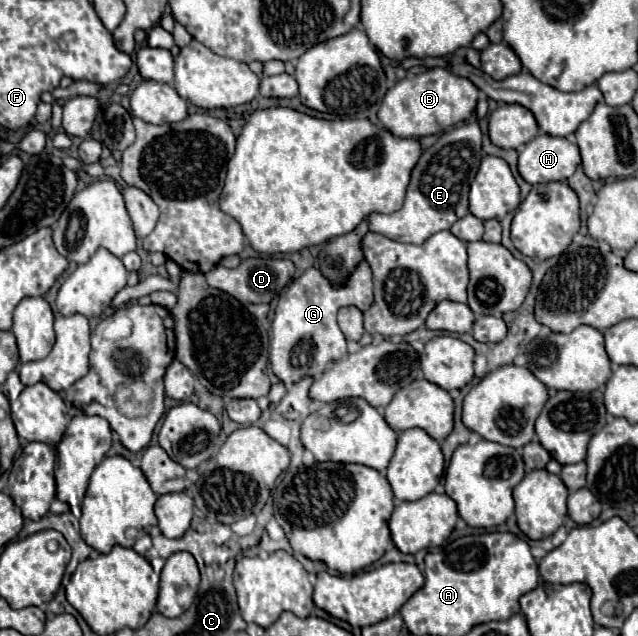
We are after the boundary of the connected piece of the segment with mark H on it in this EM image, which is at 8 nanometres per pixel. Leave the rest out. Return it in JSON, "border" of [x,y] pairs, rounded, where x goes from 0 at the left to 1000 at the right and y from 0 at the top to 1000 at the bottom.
{"border":[[[845,211],[832,223],[826,223],[823,233],[813,239],[810,264],[823,286],[848,289],[864,283],[889,283],[904,267],[908,258],[911,258],[911,248],[908,248],[904,226],[895,226],[889,217],[867,217],[861,211]]]}

